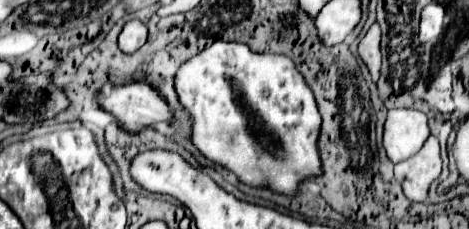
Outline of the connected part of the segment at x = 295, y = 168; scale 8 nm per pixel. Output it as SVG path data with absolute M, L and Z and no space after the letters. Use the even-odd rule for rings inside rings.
M215 41L215 45L203 49L203 53L181 65L175 77L175 89L179 93L179 101L195 119L195 147L211 161L223 163L227 169L231 169L243 183L271 187L277 193L293 195L303 179L321 173L317 151L317 135L321 127L319 109L313 91L307 87L289 57L271 53L259 55L243 43Z

